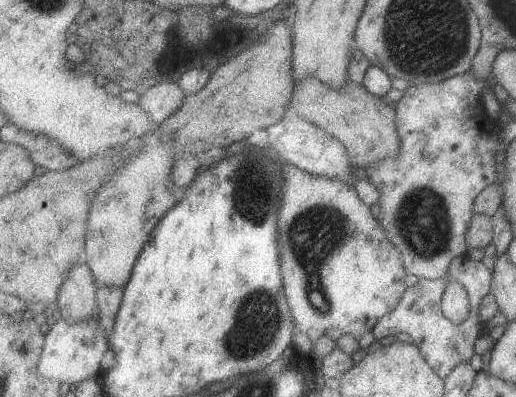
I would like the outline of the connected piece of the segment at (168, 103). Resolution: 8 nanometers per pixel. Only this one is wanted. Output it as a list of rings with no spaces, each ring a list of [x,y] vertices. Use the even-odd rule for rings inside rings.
[[[179,82],[159,83],[142,94],[140,105],[162,124],[177,113],[187,96]]]

